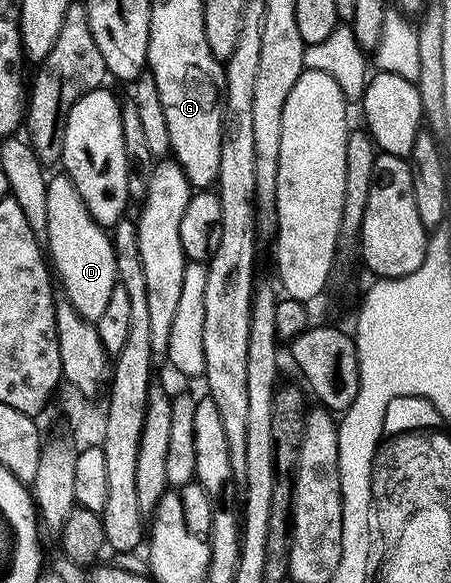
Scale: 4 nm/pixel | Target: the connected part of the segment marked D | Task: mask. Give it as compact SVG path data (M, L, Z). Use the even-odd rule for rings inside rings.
M57 173L56 176L47 180L43 188L44 194L44 219L48 222L48 243L46 239L46 255L50 260L51 270L55 278L64 286L63 293L66 299L76 308L77 313L83 315L89 321L100 319L106 309L106 301L110 299L110 293L118 285L116 265L118 256L112 248L112 243L108 240L109 232L103 227L99 227L92 219L92 215L84 207L82 197L74 189L74 185L68 180L68 176Z

